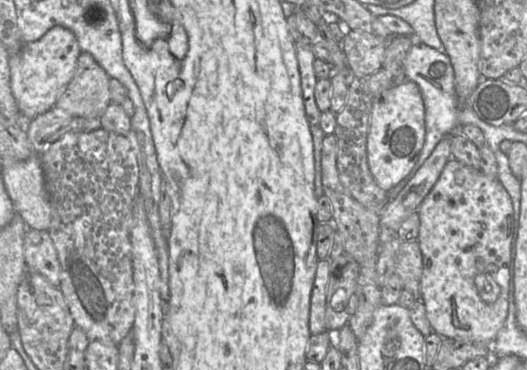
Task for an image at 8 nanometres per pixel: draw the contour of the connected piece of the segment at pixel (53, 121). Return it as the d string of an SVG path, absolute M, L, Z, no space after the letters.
M54 107L26 123L27 137L39 154L68 132L91 132L102 128L98 117L77 117Z

